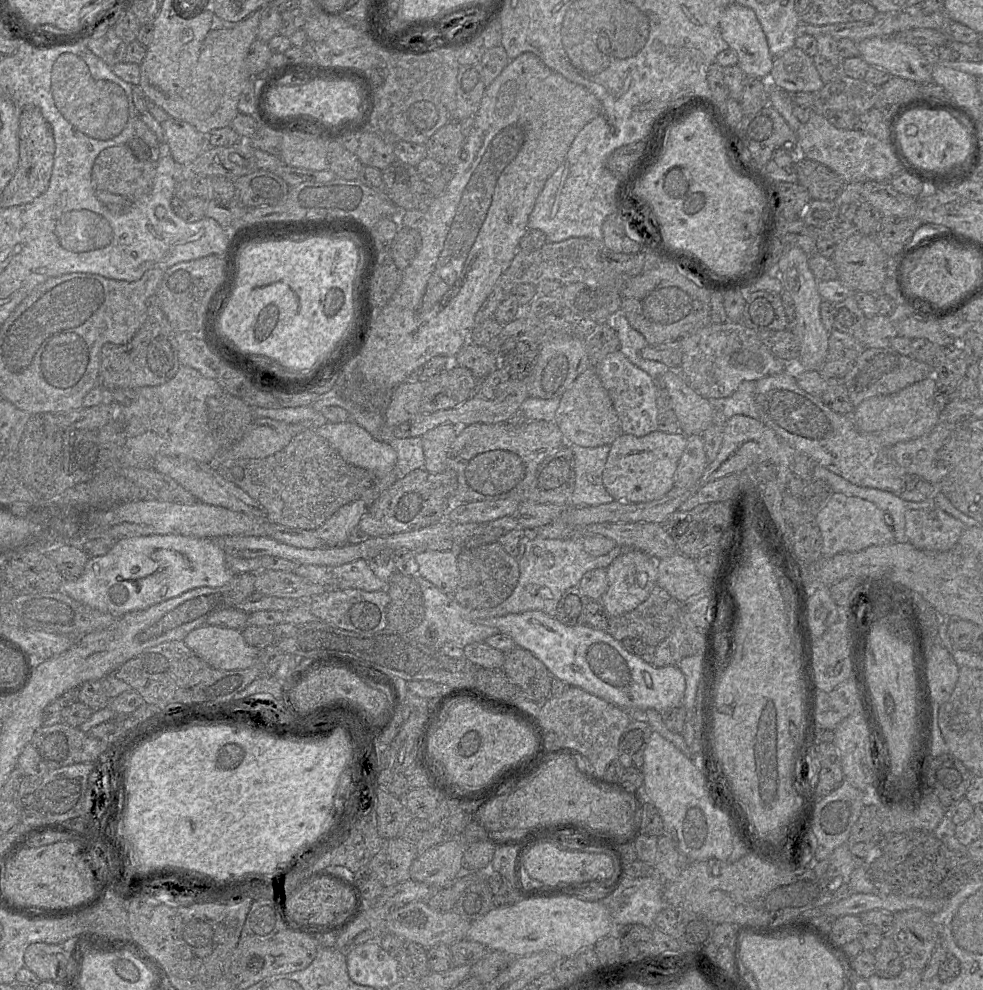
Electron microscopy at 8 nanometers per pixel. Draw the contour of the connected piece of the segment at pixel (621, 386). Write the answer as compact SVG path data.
M620 350L608 354L595 368L621 422L623 433L645 436L658 430L658 381L634 365Z

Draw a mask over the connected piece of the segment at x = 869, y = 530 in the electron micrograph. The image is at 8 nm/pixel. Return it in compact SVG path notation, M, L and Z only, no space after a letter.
M833 493L815 516L822 536L822 557L832 557L843 552L857 552L872 545L895 542L893 526L885 523L884 515L883 510L868 500Z

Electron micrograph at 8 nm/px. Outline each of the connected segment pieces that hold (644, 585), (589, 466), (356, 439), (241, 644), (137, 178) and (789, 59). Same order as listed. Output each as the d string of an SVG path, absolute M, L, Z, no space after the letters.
M625 549L621 555L606 568L607 589L599 599L609 617L617 617L634 610L645 601L657 585L657 560L637 549Z
M571 445L571 449L575 458L576 480L569 505L591 507L613 502L614 498L608 493L602 480L610 445Z
M325 422L315 426L314 430L349 464L365 468L377 478L383 478L394 471L397 462L396 451L388 443L375 439L355 422Z
M204 625L183 640L195 654L218 670L242 670L259 661L259 649L249 645L242 630Z
M127 145L106 148L92 167L94 188L136 202L151 192L156 163L137 159Z
M797 47L774 57L768 82L788 93L817 93L824 86L813 58Z

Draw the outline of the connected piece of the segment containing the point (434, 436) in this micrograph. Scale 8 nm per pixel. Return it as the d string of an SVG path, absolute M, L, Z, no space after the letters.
M444 424L421 436L426 471L440 473L447 469L447 453L458 434L459 427Z

